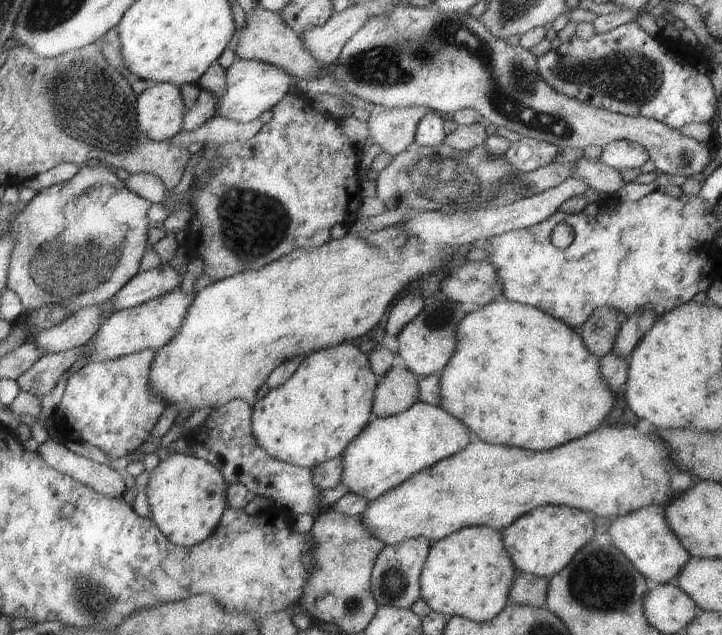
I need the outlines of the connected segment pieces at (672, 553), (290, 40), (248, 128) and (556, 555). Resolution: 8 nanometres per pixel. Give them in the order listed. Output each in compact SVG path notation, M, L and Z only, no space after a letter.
M657 504L644 506L628 516L616 518L608 528L608 540L621 550L651 585L661 585L674 578L685 566L691 554L668 528L664 508Z
M258 5L254 11L245 14L245 22L242 29L235 32L234 40L230 42L234 49L236 58L256 59L263 63L272 63L289 72L295 80L303 85L323 67L311 54L304 48L301 36L285 23L281 14L276 11L265 9Z
M216 114L202 126L191 131L180 131L170 141L183 147L192 144L205 145L214 143L216 145L245 141L256 136L263 127L262 120L251 120L241 123Z
M540 506L501 530L504 546L516 570L549 579L560 572L590 540L594 540L594 520L576 508Z

